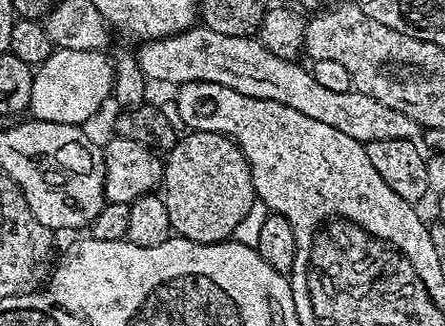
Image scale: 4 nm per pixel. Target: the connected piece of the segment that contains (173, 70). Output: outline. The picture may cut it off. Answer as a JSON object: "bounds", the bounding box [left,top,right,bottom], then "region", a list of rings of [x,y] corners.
{"bounds":[137,25,421,145],"region":[[[196,25],[164,39],[148,39],[140,47],[143,48],[137,51],[139,67],[151,81],[156,79],[159,83],[172,85],[213,81],[229,89],[237,89],[237,93],[242,95],[289,105],[289,109],[297,109],[305,113],[305,117],[313,117],[313,121],[333,125],[333,129],[341,129],[345,137],[353,137],[364,145],[390,139],[415,141],[421,135],[420,125],[413,121],[413,117],[405,117],[405,113],[397,113],[397,109],[389,109],[389,105],[381,105],[381,101],[354,89],[343,93],[325,89],[314,80],[306,66],[298,67],[298,62],[274,56],[255,37],[229,37],[225,33],[213,33],[213,29]]]}

